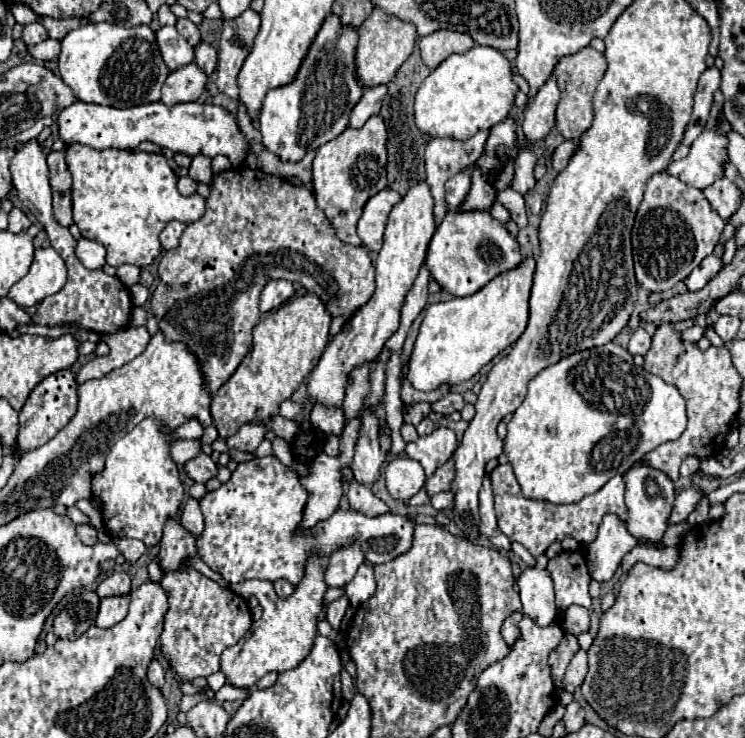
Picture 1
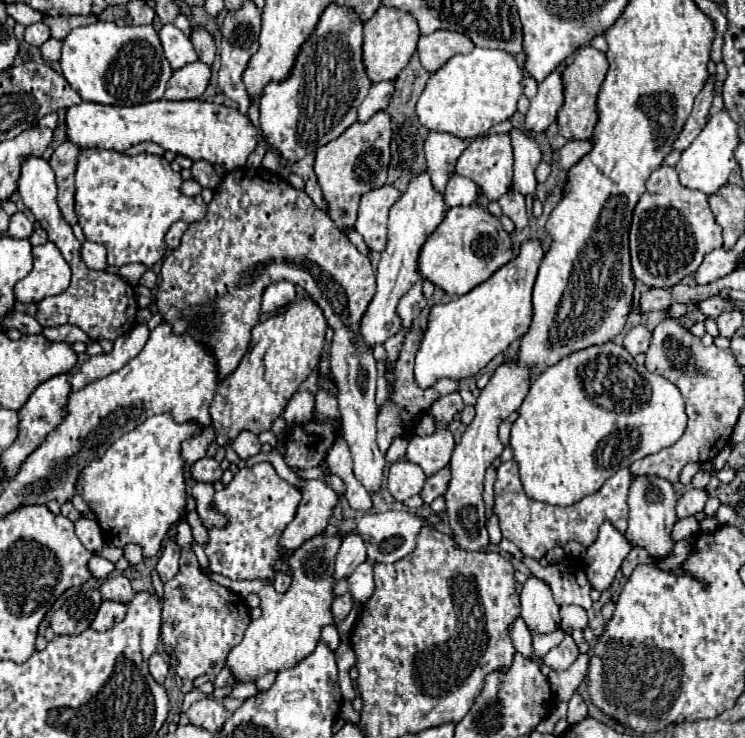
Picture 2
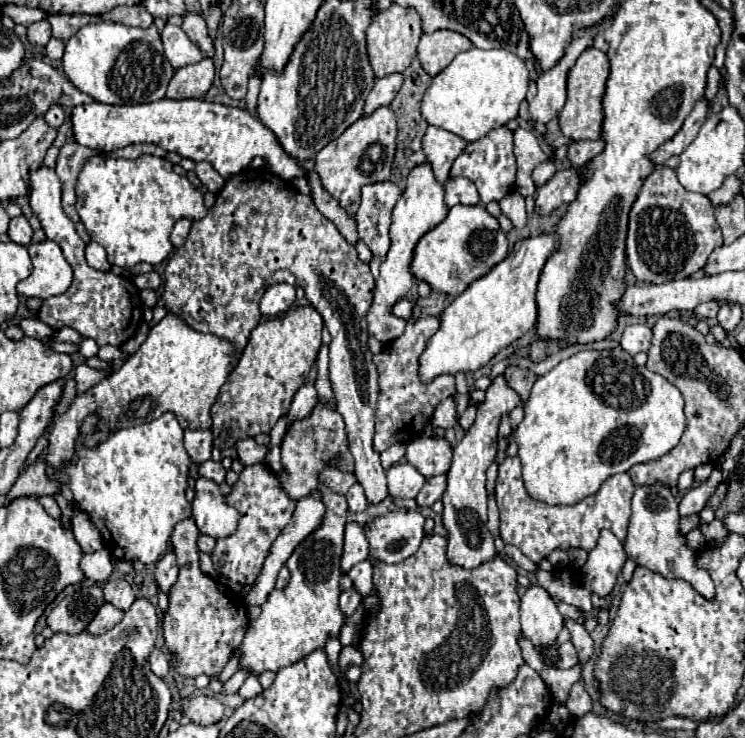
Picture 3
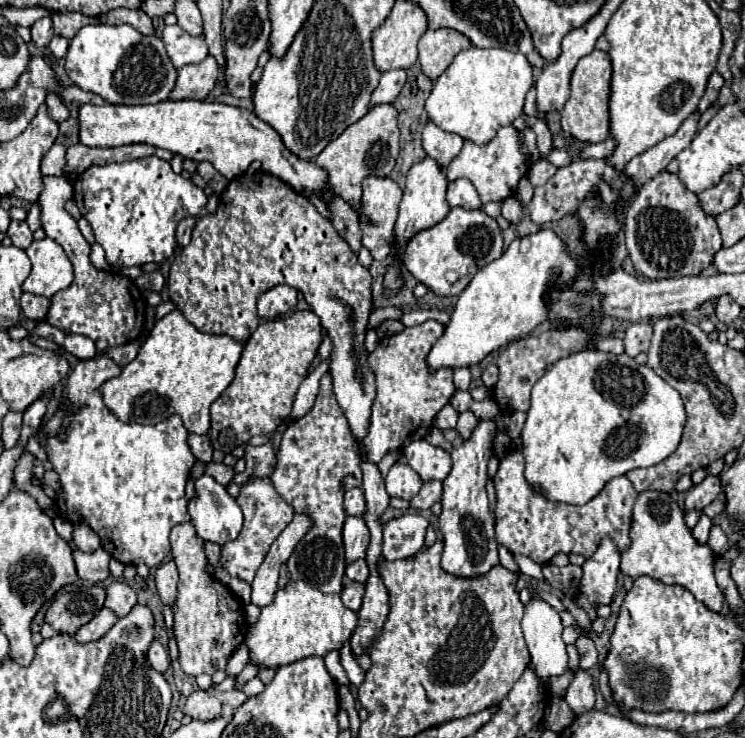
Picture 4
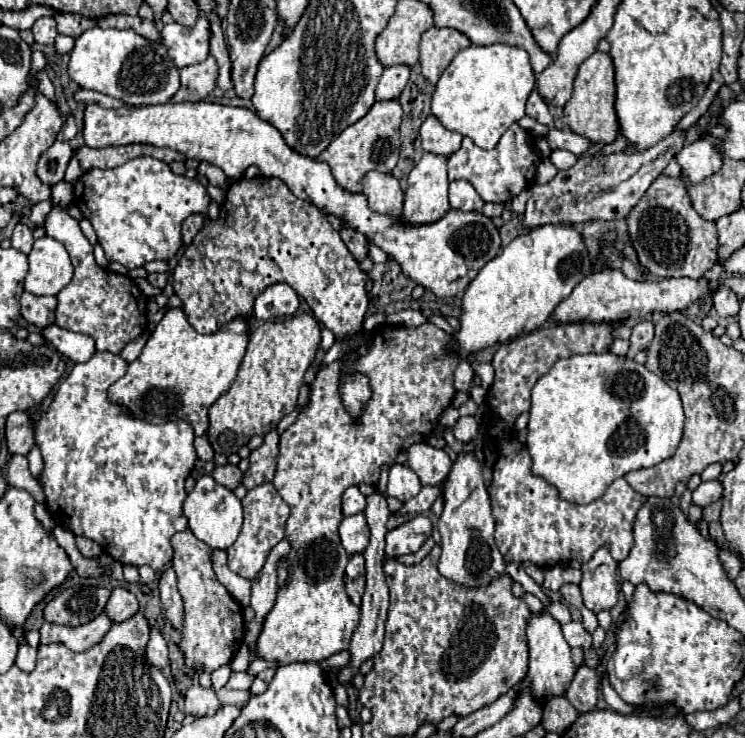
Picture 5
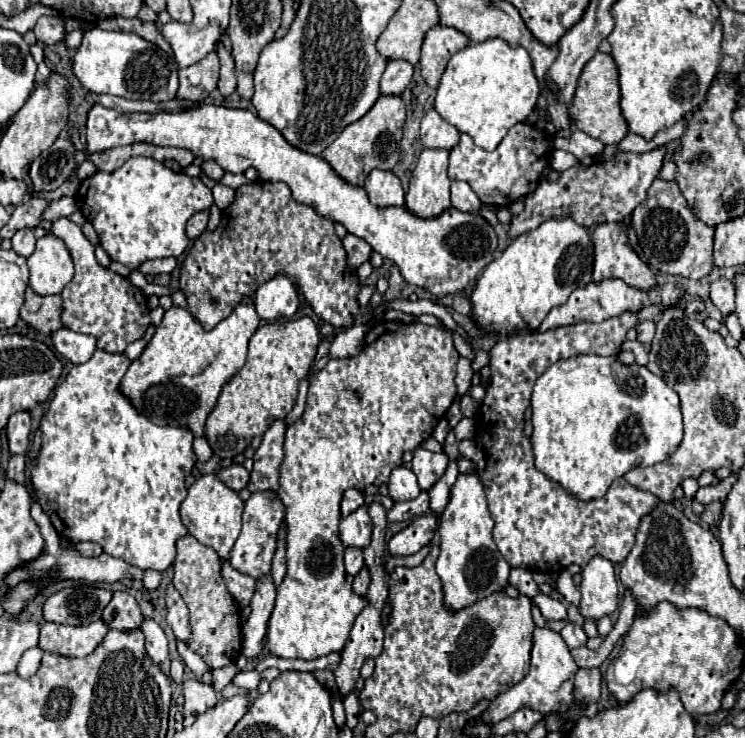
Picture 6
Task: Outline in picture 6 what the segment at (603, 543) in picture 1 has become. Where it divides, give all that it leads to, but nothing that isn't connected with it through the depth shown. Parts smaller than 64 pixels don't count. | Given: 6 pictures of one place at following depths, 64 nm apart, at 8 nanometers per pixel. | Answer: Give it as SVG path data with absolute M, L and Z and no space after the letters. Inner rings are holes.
M594 556L582 568L580 612L586 618L600 620L618 608L618 580L614 564L604 556Z

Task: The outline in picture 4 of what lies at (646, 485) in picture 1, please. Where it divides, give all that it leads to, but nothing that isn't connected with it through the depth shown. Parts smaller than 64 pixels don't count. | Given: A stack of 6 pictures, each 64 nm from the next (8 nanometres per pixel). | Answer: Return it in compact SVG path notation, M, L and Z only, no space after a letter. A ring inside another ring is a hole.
M644 490L638 494L636 502L634 502L634 514L632 514L632 526L630 526L630 548L622 552L622 574L628 574L632 578L636 576L652 576L664 584L682 584L684 588L688 588L696 600L704 602L710 610L714 612L728 612L728 606L724 604L724 594L720 592L716 580L714 580L714 560L716 554L712 552L710 546L698 544L696 538L692 536L692 532L686 528L684 524L684 512L678 508L678 504L670 498L670 494L666 492L658 492L658 490Z

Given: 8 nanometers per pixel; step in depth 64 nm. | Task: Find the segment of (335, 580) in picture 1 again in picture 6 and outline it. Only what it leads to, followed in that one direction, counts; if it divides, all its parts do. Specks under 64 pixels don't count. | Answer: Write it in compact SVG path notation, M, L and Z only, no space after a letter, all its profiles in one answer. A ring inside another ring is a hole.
M358 508L356 512L352 512L350 516L346 516L342 520L340 526L340 540L342 544L354 546L354 548L366 548L370 544L370 536L372 536L372 520L368 516L368 508Z

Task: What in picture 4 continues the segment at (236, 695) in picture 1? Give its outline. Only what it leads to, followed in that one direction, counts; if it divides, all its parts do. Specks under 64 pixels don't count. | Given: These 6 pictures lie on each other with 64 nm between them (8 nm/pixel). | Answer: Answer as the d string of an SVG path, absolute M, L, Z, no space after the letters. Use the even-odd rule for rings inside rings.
M252 678L252 680L248 680L248 682L242 686L242 692L244 692L248 698L258 696L262 690L264 690L264 684L260 682L260 678Z

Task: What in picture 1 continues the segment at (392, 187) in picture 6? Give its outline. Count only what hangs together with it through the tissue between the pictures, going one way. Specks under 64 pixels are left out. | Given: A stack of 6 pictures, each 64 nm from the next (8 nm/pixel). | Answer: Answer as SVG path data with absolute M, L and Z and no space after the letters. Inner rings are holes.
M390 188L378 192L368 200L364 206L364 214L358 222L358 236L362 238L362 246L366 246L372 252L378 252L382 248L382 236L386 228L386 220L390 210L400 202L400 194L392 192Z

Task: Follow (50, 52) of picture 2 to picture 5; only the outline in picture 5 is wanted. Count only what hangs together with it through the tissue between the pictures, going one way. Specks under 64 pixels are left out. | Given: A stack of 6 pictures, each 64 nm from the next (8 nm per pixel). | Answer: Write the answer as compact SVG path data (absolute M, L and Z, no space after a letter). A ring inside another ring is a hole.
M58 34L58 36L56 36L56 40L54 40L54 48L56 48L56 52L58 52L58 54L68 54L68 52L74 48L74 38Z

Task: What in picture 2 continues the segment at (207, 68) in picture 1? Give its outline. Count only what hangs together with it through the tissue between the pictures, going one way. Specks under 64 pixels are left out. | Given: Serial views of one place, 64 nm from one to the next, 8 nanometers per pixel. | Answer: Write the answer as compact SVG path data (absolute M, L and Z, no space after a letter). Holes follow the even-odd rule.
M194 28L194 32L192 32L192 44L196 48L198 60L204 62L204 64L208 64L208 66L212 66L214 56L216 56L216 46L214 46L212 36L204 28Z

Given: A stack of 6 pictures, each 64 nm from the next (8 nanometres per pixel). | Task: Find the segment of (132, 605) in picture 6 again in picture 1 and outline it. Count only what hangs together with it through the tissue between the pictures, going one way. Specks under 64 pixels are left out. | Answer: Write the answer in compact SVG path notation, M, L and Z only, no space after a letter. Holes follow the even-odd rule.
M124 570L112 572L96 588L96 594L100 598L104 598L104 596L120 596L120 594L128 594L128 592L130 592L130 576Z

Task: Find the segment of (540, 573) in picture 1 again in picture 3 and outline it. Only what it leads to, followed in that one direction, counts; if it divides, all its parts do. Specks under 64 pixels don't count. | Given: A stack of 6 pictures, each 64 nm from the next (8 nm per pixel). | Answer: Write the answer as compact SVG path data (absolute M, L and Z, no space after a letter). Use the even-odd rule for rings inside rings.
M532 584L526 588L526 594L522 596L522 606L520 606L520 622L522 622L522 632L532 644L538 648L540 654L544 654L546 662L550 664L554 658L552 654L556 652L554 640L564 628L564 618L560 616L552 596L548 590L544 590L538 584ZM542 646L550 646L548 650L542 650Z

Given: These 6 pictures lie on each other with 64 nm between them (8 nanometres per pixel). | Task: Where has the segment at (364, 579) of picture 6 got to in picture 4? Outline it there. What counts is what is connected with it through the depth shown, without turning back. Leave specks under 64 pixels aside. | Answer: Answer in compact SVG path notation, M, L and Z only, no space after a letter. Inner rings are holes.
M348 584L342 592L342 602L346 608L350 608L352 612L358 612L360 610L360 604L362 604L362 598L364 598L364 586L362 584Z

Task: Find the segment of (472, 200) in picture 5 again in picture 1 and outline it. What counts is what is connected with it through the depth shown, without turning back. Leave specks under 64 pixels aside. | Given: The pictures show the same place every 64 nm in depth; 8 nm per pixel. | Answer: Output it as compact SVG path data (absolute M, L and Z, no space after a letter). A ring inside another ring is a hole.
M464 170L456 176L452 176L448 182L446 182L446 204L448 208L458 208L464 198L468 196L470 192L470 174Z

